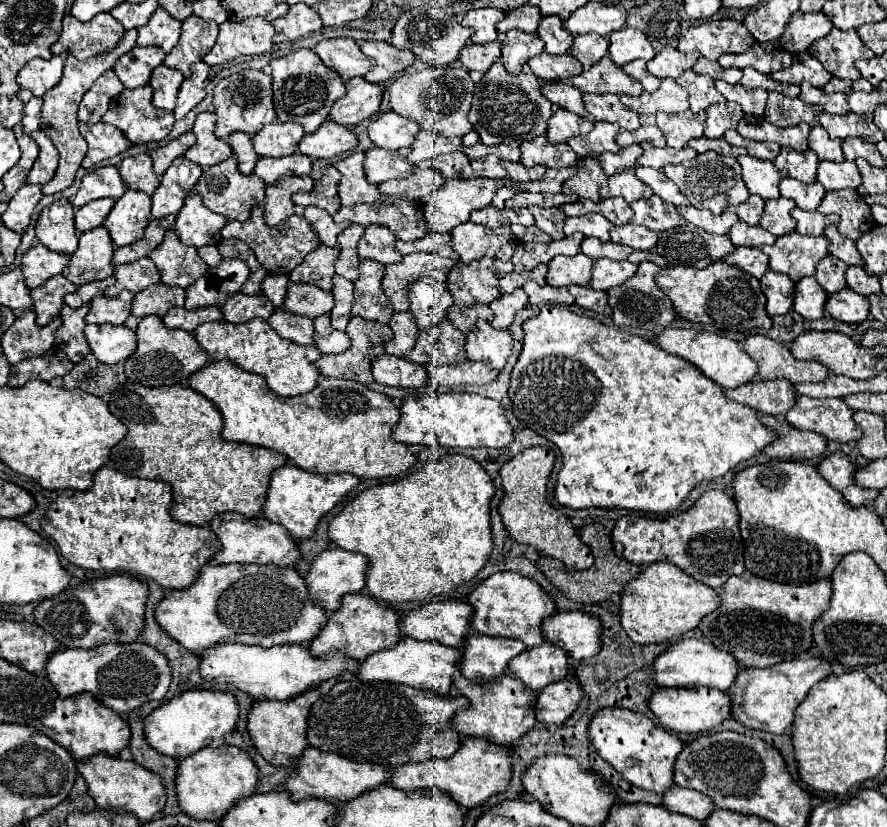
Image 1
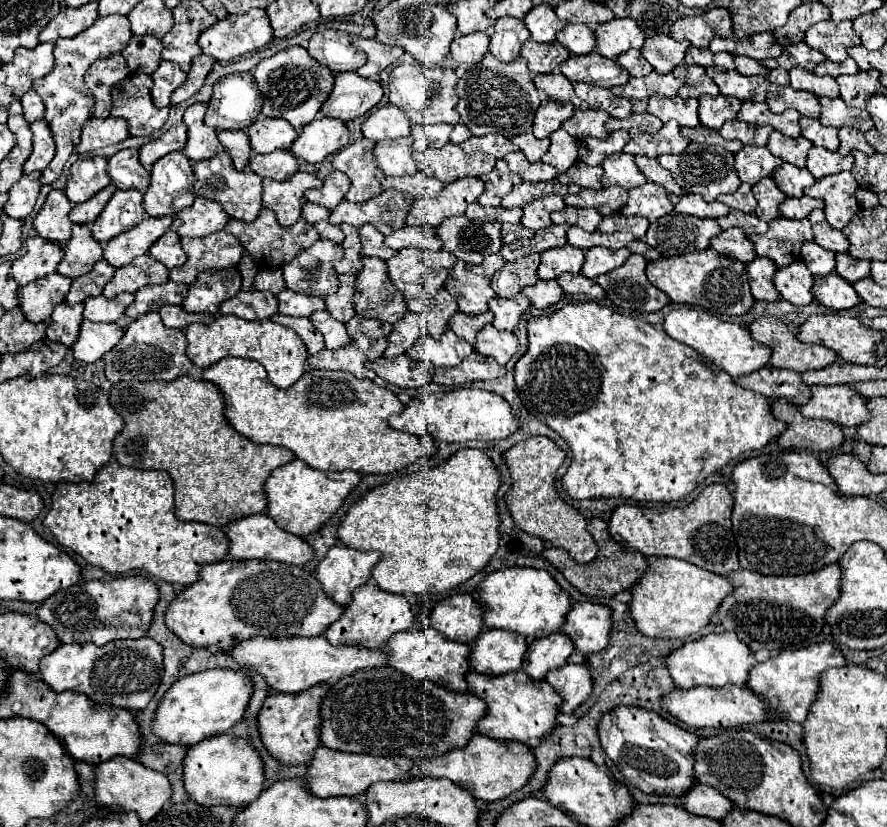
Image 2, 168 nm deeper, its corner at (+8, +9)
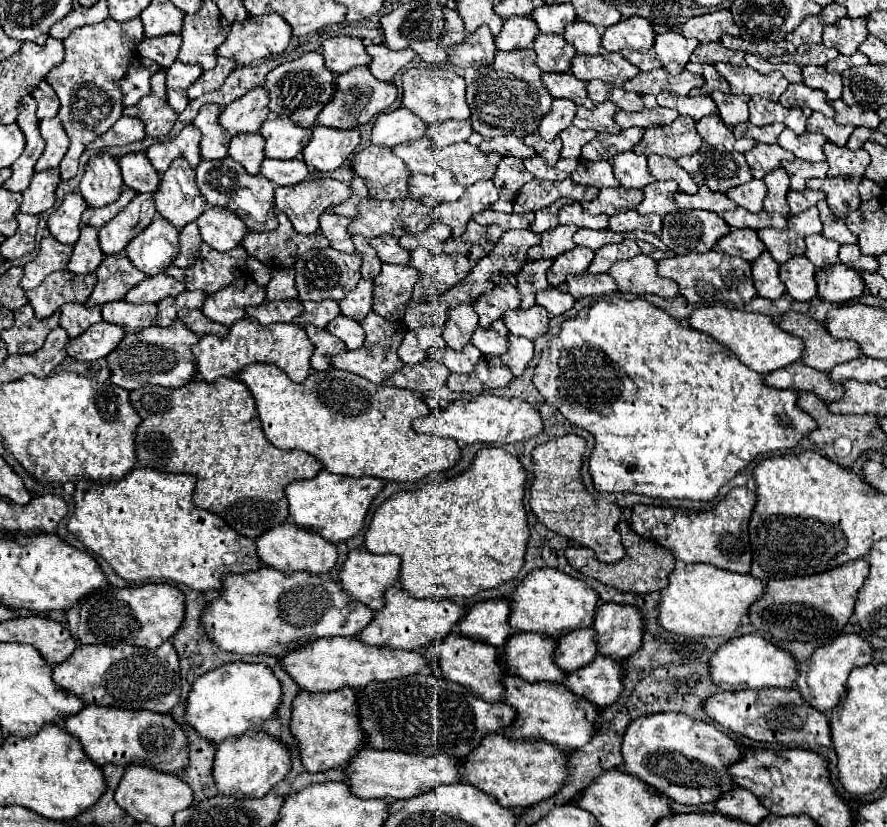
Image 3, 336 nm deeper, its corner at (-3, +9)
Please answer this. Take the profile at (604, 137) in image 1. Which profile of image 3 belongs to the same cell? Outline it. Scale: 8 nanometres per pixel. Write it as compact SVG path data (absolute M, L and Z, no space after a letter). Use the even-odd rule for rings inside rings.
M607 101L599 103L593 109L587 107L577 107L577 115L573 119L573 125L579 129L595 129L603 133L619 133L619 125L613 121L617 113L617 105Z

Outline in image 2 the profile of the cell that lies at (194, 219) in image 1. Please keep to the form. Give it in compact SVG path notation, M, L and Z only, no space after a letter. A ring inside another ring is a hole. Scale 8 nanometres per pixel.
M198 197L192 207L180 213L178 219L182 219L182 225L178 229L180 237L208 237L210 233L224 229L230 217L214 201Z

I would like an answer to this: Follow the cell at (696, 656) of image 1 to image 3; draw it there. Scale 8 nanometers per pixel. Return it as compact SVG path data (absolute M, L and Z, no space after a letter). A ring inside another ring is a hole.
M741 635L723 643L709 661L709 677L721 691L741 691L741 689L765 689L765 687L789 687L797 677L797 663L793 657L767 643L759 635Z

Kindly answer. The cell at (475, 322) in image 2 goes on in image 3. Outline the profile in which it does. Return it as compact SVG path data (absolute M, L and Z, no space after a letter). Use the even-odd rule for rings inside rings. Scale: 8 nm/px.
M499 319L495 321L495 325L491 325L491 329L477 327L471 337L471 343L479 347L483 355L503 355L507 351L507 337L507 327L503 319Z

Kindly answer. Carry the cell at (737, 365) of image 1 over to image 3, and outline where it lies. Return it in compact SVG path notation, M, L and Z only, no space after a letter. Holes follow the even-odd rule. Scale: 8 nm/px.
M699 307L689 315L689 325L709 337L713 337L717 343L727 347L741 363L745 363L749 369L759 371L761 375L767 375L775 369L787 367L789 363L797 361L803 353L801 339L785 333L779 329L779 325L761 313L745 313L735 311L727 307Z

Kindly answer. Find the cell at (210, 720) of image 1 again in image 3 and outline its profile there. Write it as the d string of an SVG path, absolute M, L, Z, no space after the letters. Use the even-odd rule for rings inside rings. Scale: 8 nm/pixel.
M227 663L195 679L191 695L187 697L185 721L199 733L199 737L217 745L229 737L257 729L275 713L279 701L281 685L265 663Z

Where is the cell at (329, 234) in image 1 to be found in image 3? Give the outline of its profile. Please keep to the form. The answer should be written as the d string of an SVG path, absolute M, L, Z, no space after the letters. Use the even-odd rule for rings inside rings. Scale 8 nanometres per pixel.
M323 213L323 217L319 217L321 221L321 233L329 239L331 247L343 253L355 253L355 245L351 241L351 235L347 233L347 227L351 223L349 217L339 217L335 213Z

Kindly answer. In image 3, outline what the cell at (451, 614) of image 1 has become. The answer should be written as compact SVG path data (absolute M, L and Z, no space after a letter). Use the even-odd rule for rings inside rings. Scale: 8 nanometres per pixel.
M489 599L471 605L457 623L459 633L489 643L493 647L503 647L507 637L513 633L509 627L509 601L507 599Z

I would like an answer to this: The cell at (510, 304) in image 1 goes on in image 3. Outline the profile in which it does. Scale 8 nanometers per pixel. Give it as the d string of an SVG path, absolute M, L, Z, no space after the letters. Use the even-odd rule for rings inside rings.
M535 305L531 309L509 309L503 315L503 321L511 335L537 339L539 335L547 333L549 329L549 313L541 305Z

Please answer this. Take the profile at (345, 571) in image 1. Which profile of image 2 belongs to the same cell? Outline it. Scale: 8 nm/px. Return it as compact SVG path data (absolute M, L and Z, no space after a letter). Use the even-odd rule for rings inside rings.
M336 545L316 567L316 577L322 581L324 593L338 605L348 607L352 591L370 579L372 567L380 561L378 551L356 551L346 545Z

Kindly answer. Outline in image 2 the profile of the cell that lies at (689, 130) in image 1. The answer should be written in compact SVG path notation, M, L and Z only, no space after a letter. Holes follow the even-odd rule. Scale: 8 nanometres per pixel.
M654 95L648 99L648 113L660 117L662 121L676 119L682 127L696 127L698 121L698 99L682 97L660 97Z

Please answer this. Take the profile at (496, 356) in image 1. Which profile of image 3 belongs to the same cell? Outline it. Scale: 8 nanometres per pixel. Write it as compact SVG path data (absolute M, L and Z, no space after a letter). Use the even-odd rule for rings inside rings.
M509 335L509 349L507 353L501 355L501 359L511 369L513 377L519 377L523 373L531 357L533 357L533 341L527 341L525 337Z

